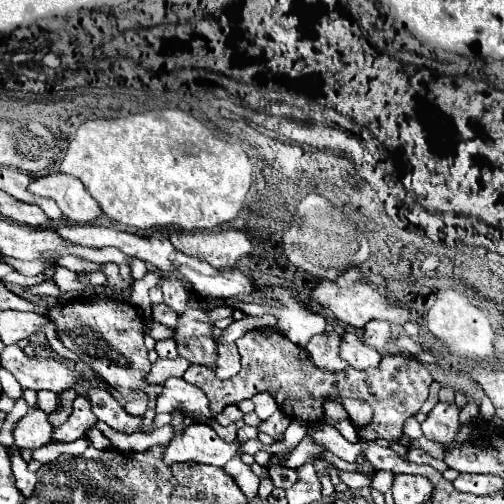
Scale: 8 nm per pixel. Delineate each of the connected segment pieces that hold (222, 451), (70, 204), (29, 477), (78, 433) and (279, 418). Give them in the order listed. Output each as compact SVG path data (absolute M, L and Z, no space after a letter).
M188 425L166 445L164 463L174 465L194 461L222 467L238 453L238 443L226 443L210 425Z
M66 173L44 175L32 181L28 189L40 197L54 199L62 209L62 213L66 215L66 219L70 221L86 225L104 215L100 205L92 201L92 195L72 175L66 175Z
M8 449L10 451L10 461L14 467L14 477L16 477L16 487L24 493L24 497L30 497L36 485L36 475L28 471L28 463L22 459L18 449Z
M78 395L72 405L72 413L64 425L52 431L52 441L76 441L84 437L84 431L94 427L98 419L92 413L92 405L88 405L88 397Z
M276 411L272 417L260 421L258 431L262 431L262 433L266 433L266 435L270 435L270 437L276 439L276 437L284 435L284 431L288 429L288 425L290 425L290 419L282 411Z

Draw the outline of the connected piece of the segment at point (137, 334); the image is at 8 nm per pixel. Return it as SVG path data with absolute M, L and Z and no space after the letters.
M98 299L98 301L74 301L74 305L64 307L56 305L46 311L46 315L56 323L58 337L62 343L78 355L80 361L90 363L92 369L100 373L100 377L112 385L126 401L138 401L148 397L144 391L150 387L146 381L150 361L146 357L148 349L144 345L146 323L140 313L128 303L118 299Z

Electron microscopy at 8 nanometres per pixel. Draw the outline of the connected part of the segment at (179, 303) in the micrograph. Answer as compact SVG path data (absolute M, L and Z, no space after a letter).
M168 275L168 277L162 279L160 287L164 291L164 303L168 307L172 307L176 313L184 313L186 303L188 303L188 295L186 295L186 289L184 289L182 281L174 275Z

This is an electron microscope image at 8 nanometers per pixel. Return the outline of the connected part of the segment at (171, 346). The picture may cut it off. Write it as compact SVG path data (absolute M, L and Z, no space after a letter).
M164 339L164 341L158 341L158 343L156 343L156 353L158 353L160 357L168 357L168 359L178 357L178 351L176 351L176 341L174 341L174 339Z

